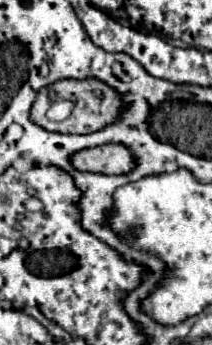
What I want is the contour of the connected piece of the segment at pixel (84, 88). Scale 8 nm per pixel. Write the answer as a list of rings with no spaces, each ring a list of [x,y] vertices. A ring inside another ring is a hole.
[[[87,78],[87,80],[59,80],[55,84],[49,84],[45,88],[39,90],[37,98],[35,98],[35,104],[31,108],[31,120],[49,130],[49,132],[67,132],[67,134],[91,134],[91,132],[97,132],[101,130],[103,126],[107,124],[113,124],[119,120],[119,114],[121,114],[121,98],[119,94],[107,86],[105,82],[101,80],[95,80],[95,78]],[[49,92],[57,92],[57,96],[61,100],[71,100],[75,106],[73,106],[73,114],[67,118],[67,120],[61,120],[61,122],[51,122],[45,114],[47,114],[47,108],[49,108],[49,98],[47,94]]]

